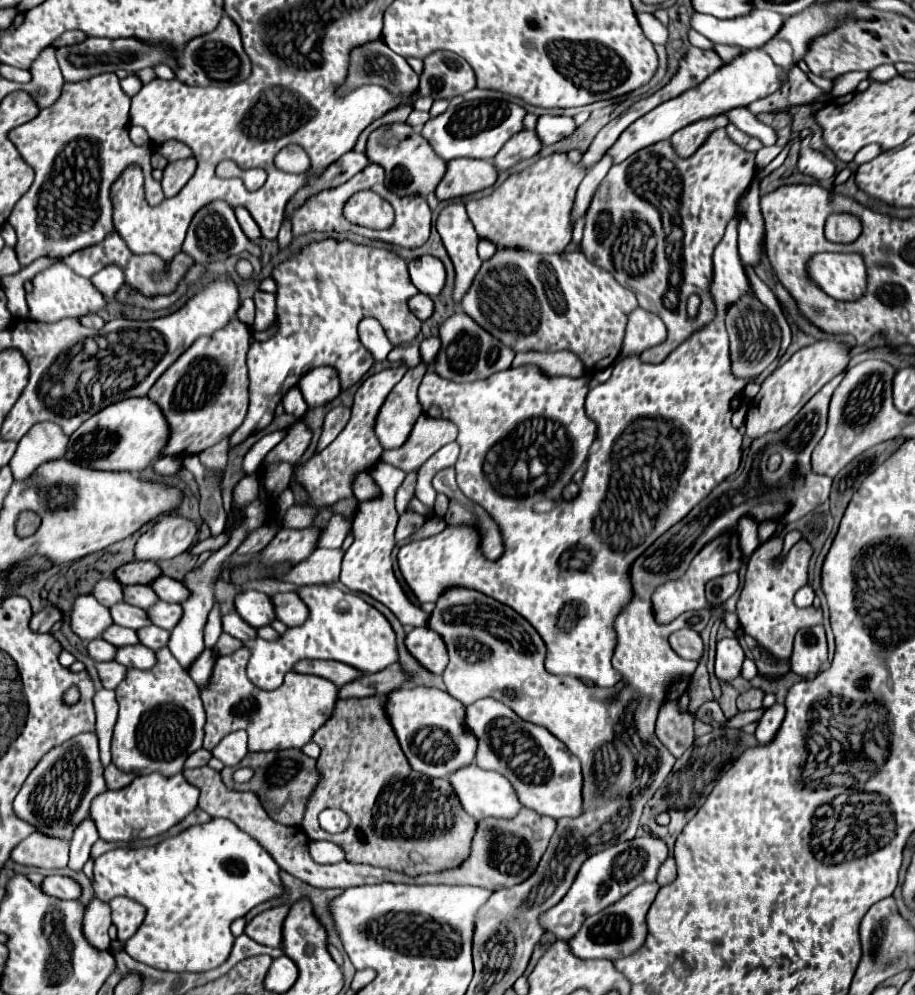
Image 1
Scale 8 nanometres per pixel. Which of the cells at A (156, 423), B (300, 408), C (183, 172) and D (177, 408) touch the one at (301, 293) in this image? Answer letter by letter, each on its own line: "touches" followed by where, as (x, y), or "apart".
A: apart
B: touches (287, 391)
C: apart
D: touches (248, 389)

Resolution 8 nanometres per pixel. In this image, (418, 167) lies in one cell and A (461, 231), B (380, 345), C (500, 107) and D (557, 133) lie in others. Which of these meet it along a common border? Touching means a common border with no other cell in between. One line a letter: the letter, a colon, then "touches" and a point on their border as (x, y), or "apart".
A: apart
B: apart
C: touches (432, 148)
D: apart

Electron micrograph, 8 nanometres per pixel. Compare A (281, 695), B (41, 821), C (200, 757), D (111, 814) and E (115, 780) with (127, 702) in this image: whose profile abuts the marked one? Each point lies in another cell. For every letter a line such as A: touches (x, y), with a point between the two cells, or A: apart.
A: touches (205, 716)
B: touches (98, 749)
C: touches (191, 754)
D: touches (160, 774)
E: touches (121, 770)

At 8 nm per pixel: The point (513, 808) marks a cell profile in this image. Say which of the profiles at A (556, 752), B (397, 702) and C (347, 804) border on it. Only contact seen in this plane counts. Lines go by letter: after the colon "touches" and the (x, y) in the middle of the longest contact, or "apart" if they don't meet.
A: touches (505, 778)
B: touches (460, 768)
C: touches (459, 800)

